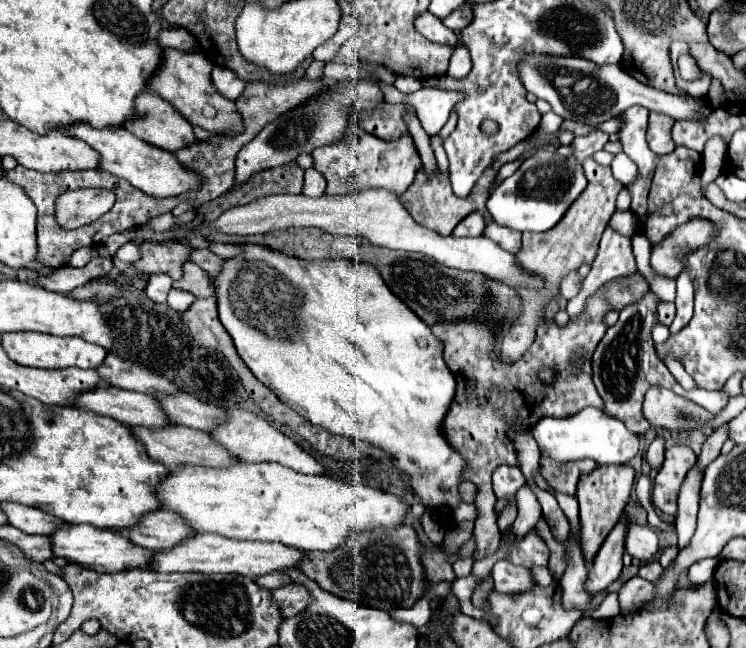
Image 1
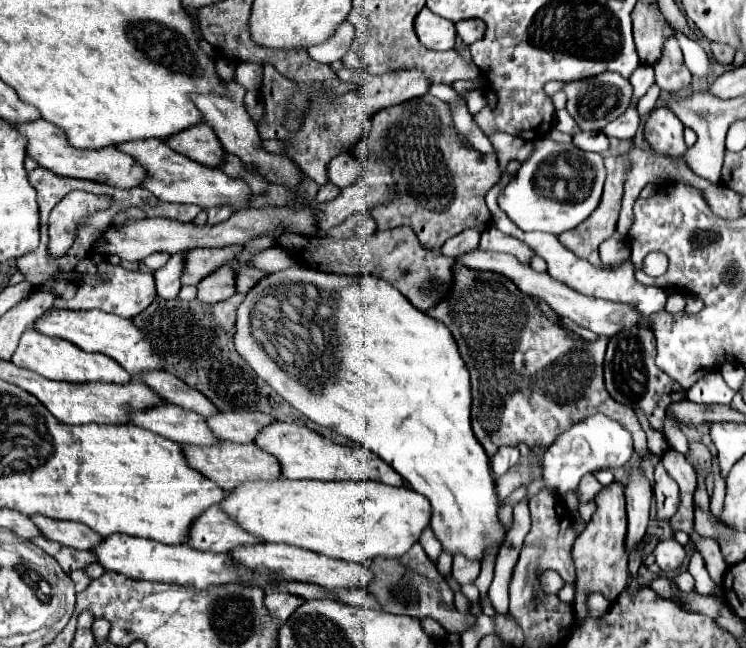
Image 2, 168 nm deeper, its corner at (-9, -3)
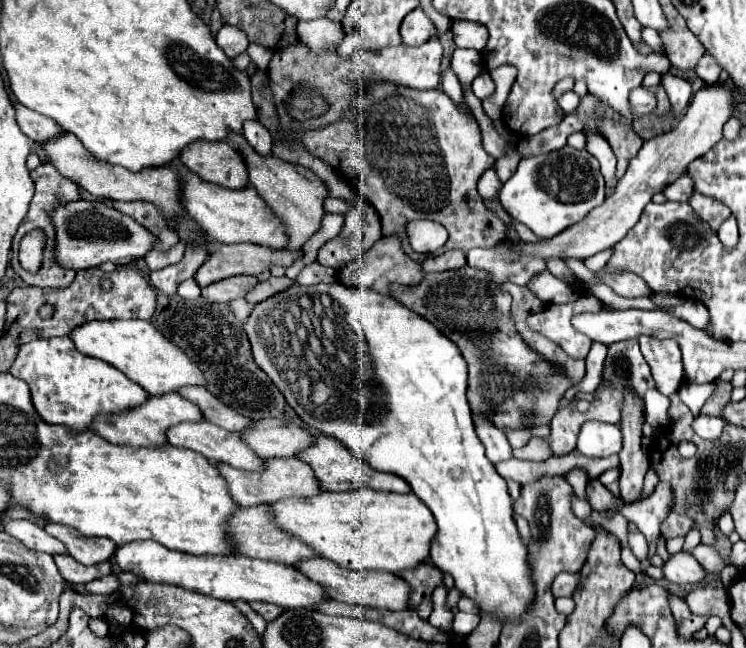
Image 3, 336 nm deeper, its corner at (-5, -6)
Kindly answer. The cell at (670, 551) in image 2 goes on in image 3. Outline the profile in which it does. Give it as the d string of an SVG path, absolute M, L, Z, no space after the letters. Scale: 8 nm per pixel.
M677 552L663 564L663 576L675 584L699 584L707 572L691 554Z

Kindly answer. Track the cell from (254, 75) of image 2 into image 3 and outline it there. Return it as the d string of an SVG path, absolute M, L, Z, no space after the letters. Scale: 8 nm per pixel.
M249 44L247 54L251 58L251 64L255 64L257 70L265 70L269 60L271 60L271 56L273 56L273 50L269 50L265 46L259 46L259 44Z

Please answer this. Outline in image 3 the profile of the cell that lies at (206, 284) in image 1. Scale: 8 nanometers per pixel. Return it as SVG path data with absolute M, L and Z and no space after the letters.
M233 276L233 278L225 278L221 282L215 282L213 286L205 286L201 296L209 302L225 304L235 298L243 298L255 284L257 284L255 276Z

